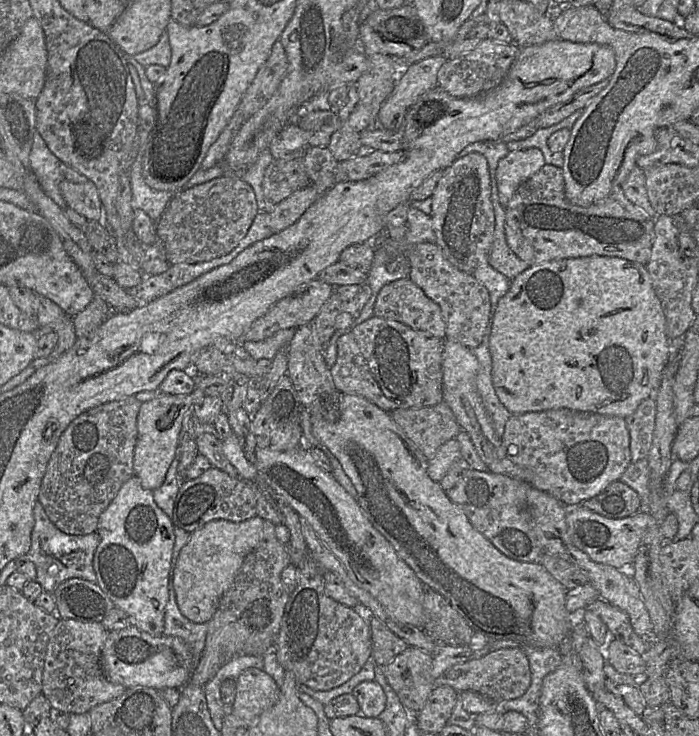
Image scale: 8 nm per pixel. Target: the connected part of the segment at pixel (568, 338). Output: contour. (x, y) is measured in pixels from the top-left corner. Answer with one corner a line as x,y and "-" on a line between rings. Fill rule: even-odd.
594,255
533,265
511,280
507,293
499,299
495,310
489,335
489,351
493,388
499,401
512,415
570,409
625,419
636,411
642,401
654,396
663,370
671,359
672,343
665,334
664,314
646,267
623,258

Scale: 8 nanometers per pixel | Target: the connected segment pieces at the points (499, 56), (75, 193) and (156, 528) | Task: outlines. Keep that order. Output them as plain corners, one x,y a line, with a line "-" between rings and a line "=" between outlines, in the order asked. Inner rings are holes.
488,37
470,52
445,60
437,74
437,87
457,98
472,98
484,94
504,80
517,57
519,48
513,42
502,43
=
62,179
59,188
67,207
84,216
87,221
102,221
102,203
93,182
74,183
=
135,474
122,485
115,498
100,515
96,533
100,537
93,557
96,583
114,606
127,614
132,626
151,636
162,636
164,611
169,600
168,575
175,542
174,525
156,505
152,491
142,487

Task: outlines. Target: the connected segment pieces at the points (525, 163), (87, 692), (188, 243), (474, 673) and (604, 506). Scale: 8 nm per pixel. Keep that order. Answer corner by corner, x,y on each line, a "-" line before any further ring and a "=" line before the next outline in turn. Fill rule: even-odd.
538,148
509,150
496,169
499,201
505,209
517,188
545,165
=
60,619
51,633
43,669
42,695
52,709
62,714
82,714
93,707
122,695
126,688
113,683
104,675
101,667
101,653
109,631
101,622
80,622
73,619
=
221,176
172,193
172,199
155,221
156,243
161,244
163,258
170,265
195,264
230,253
245,237
259,211
252,187
235,176
=
502,648
493,650
480,658
452,666
435,681
435,685
450,686
458,694
473,691
499,703
522,696
528,689
530,682
530,666
525,653
518,648
=
618,480
581,505
603,517
622,519
640,512
641,500
631,487

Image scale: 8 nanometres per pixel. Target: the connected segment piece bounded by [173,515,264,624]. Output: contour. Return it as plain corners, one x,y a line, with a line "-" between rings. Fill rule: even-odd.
258,515
242,522
219,519
191,533
179,553
173,575
177,605
187,619
195,623
209,622
245,557
259,544
263,524
264,520

